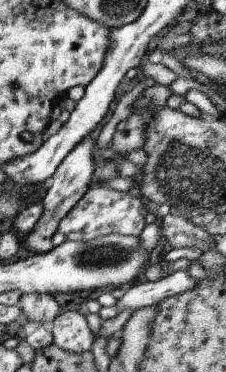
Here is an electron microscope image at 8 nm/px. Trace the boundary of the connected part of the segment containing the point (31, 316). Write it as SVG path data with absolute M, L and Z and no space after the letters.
M46 293L20 294L17 305L24 319L48 326L60 311L53 296Z

